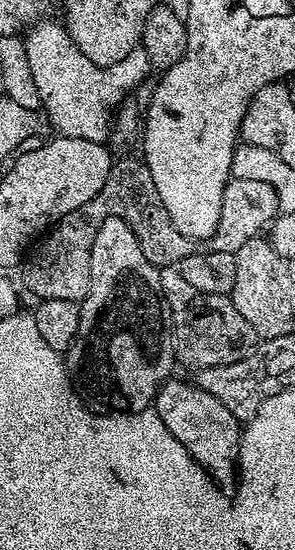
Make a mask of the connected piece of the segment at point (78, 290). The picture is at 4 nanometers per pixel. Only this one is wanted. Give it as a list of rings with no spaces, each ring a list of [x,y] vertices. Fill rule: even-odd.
[[[140,157],[125,158],[122,162],[120,159],[114,161],[97,195],[81,209],[60,218],[48,231],[49,239],[20,263],[20,285],[25,285],[37,300],[69,300],[80,304],[89,291],[89,253],[93,237],[97,235],[97,227],[105,218],[122,218],[135,232],[143,248],[143,256],[147,256],[147,260],[151,260],[155,267],[169,268],[200,250],[236,254],[247,239],[258,237],[278,214],[279,200],[271,184],[263,184],[263,180],[230,177],[223,192],[223,208],[217,231],[202,242],[195,238],[184,238],[169,224],[169,217],[159,200],[159,192],[155,192],[151,172],[145,167],[144,161]]]

